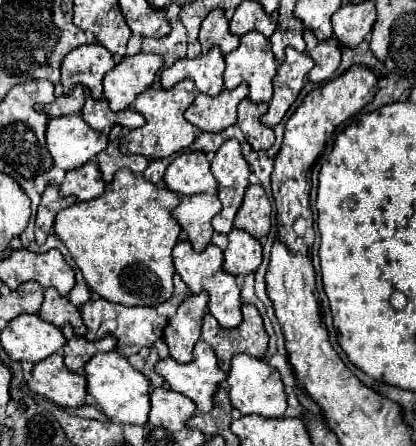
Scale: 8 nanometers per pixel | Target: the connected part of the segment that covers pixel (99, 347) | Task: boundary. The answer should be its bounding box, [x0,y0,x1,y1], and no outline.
[61,325,117,373]

